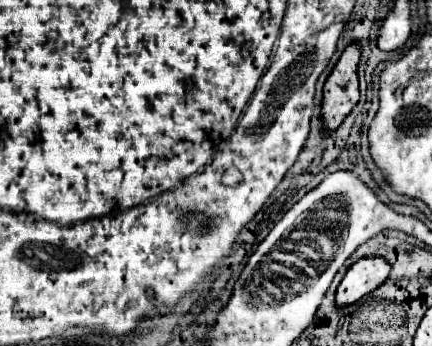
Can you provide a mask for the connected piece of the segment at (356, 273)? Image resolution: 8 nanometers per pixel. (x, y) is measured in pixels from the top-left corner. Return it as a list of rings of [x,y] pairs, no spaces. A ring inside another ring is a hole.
[[[382,257],[360,259],[346,271],[342,283],[338,285],[336,291],[338,307],[356,303],[364,295],[372,293],[386,281],[388,275],[390,275],[390,263],[386,263],[386,259]]]

